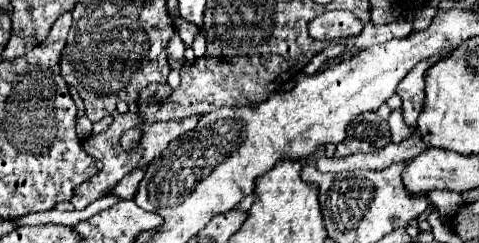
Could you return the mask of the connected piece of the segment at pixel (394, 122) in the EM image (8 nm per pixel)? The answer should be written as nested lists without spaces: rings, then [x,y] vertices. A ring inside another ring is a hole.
[[[393,110],[387,118],[387,124],[389,124],[389,130],[391,130],[391,142],[401,142],[401,140],[405,140],[413,134],[413,130],[403,122],[401,110]]]

